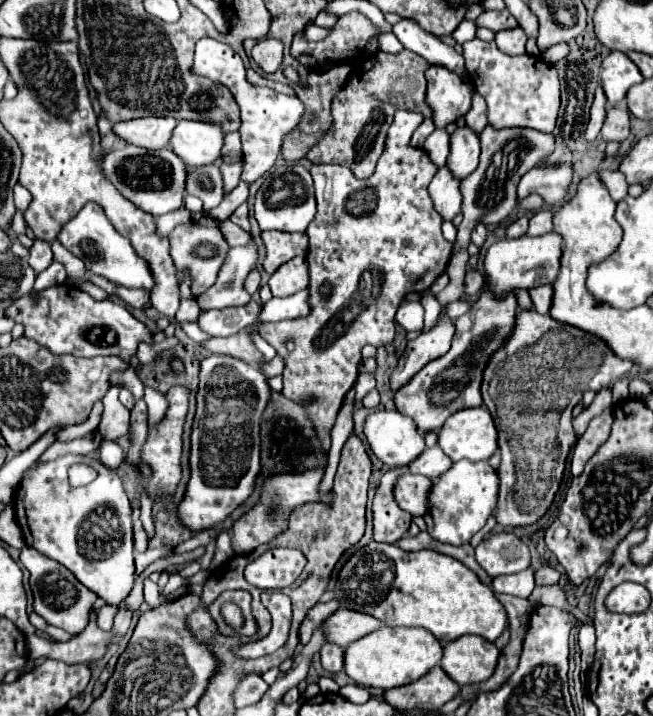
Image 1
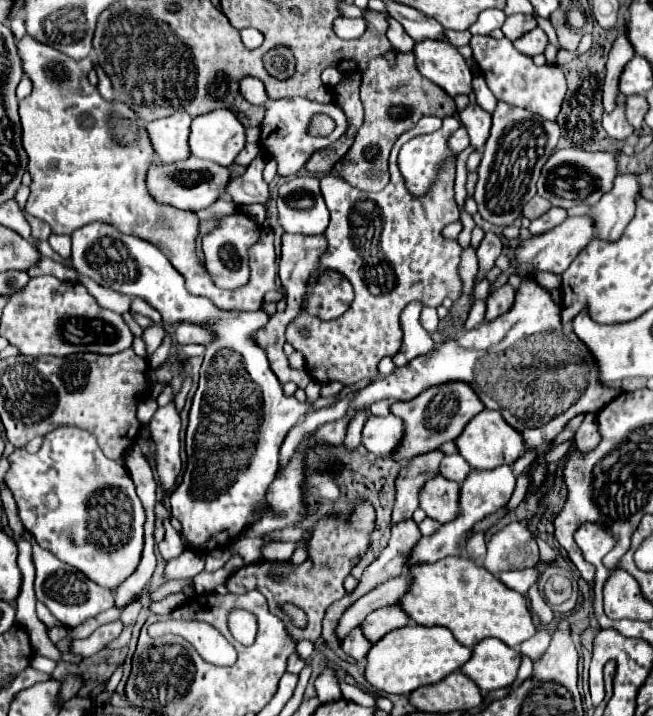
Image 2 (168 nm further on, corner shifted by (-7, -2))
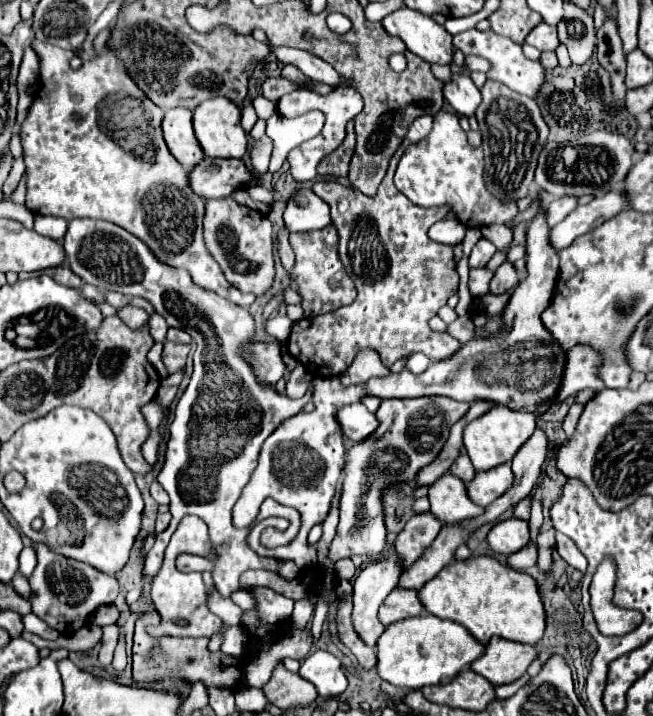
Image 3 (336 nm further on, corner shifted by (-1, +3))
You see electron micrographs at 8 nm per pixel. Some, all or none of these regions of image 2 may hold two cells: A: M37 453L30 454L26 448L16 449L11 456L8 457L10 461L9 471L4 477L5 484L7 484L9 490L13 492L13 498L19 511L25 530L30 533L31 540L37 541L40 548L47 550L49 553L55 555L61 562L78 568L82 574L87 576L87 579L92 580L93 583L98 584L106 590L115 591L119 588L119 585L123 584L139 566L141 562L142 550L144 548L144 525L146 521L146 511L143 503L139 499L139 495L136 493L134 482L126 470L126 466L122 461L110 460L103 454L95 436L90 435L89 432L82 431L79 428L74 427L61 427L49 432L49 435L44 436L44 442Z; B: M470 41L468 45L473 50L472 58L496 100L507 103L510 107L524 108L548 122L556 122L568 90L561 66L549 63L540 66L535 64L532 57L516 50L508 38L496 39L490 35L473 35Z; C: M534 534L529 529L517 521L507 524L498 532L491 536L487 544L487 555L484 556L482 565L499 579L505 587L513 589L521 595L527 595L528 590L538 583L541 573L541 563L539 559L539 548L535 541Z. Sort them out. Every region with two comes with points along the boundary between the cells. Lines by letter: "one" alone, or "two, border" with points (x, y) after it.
A: one
B: one
C: two, border (540, 568), (525, 567), (523, 569), (501, 571), (495, 576)

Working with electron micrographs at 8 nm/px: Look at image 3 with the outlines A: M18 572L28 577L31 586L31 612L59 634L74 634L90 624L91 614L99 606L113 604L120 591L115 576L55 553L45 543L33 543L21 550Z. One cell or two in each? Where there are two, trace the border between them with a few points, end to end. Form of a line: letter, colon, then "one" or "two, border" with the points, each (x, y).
A: two, border (31, 545), (35, 551), (36, 564), (28, 578)

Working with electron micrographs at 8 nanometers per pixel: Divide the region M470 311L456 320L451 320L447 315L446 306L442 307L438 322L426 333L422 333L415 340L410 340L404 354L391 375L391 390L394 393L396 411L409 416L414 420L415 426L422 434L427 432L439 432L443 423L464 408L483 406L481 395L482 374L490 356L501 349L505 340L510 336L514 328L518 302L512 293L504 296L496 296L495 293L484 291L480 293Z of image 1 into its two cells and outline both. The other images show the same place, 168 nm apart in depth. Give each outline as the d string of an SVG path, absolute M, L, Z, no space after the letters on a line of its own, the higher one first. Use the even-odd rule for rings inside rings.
M480 293L470 311L455 320L455 334L451 348L436 360L426 364L405 386L394 393L396 411L409 416L422 434L439 432L443 423L464 408L483 406L482 374L490 356L501 349L514 328L518 302L512 293L496 296Z
M444 306L438 322L406 345L405 352L391 375L391 390L399 390L426 364L446 354L451 348L454 334L455 320L450 319Z

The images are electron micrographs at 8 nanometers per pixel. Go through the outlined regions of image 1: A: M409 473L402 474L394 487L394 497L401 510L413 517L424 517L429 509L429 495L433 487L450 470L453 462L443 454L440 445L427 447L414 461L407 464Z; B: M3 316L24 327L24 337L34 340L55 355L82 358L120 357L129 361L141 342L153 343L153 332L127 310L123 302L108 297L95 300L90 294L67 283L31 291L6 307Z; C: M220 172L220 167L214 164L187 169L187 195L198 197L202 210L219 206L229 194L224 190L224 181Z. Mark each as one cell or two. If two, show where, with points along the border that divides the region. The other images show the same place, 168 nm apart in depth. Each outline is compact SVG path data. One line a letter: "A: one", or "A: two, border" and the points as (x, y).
A: two, border (409, 473), (425, 475), (433, 482)
B: one
C: one

